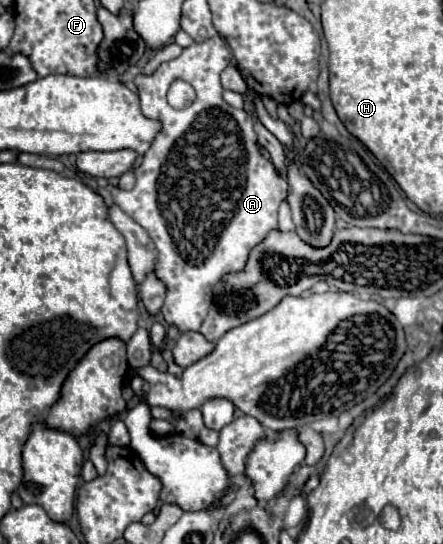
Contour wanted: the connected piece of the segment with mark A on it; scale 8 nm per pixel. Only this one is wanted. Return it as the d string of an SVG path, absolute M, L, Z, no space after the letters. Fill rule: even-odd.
M215 35L207 41L193 43L183 49L183 53L167 63L161 63L153 75L137 75L135 83L139 89L141 111L145 117L161 123L153 145L143 155L143 163L135 169L137 183L131 191L111 189L113 203L119 205L131 219L135 219L153 239L157 249L155 275L167 287L165 303L161 315L167 325L183 331L197 331L207 317L211 303L211 289L221 279L221 275L243 269L249 249L255 247L267 231L277 227L277 209L283 199L287 199L287 181L277 173L273 163L263 157L257 147L257 135L253 131L253 121L245 109L233 109L223 99L223 87L219 81L221 71L231 63L231 51L227 43ZM175 79L183 79L197 91L197 101L187 109L173 109L167 103L167 89Z

